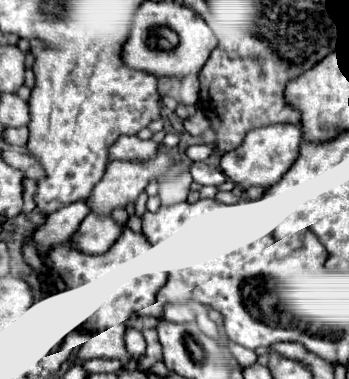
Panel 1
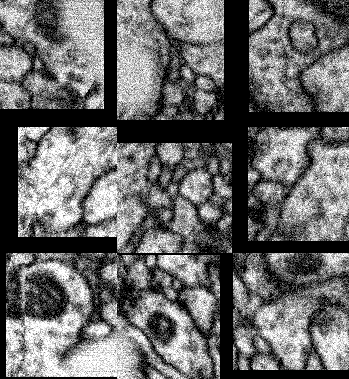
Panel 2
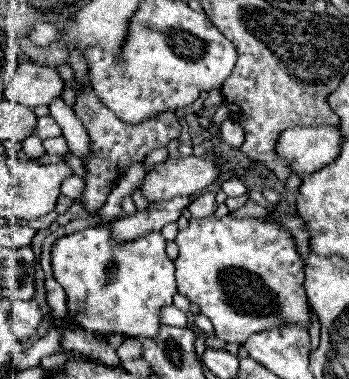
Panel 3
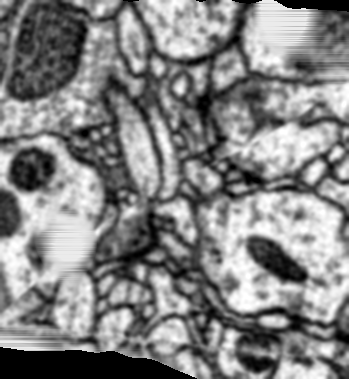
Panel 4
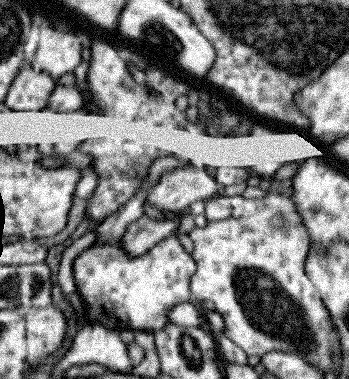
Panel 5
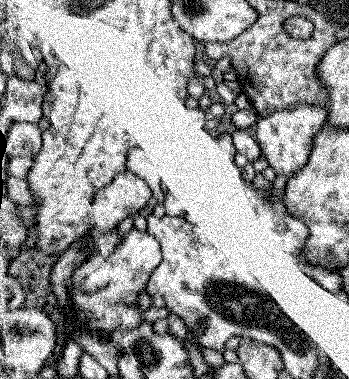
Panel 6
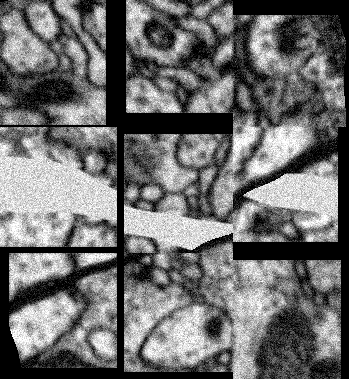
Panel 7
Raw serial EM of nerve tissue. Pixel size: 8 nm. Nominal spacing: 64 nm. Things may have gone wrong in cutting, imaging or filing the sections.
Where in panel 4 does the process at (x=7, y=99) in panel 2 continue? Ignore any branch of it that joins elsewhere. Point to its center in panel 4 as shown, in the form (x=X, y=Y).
(x=118, y=295)

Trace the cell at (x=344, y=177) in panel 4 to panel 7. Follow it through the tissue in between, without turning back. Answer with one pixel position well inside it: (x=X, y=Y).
(x=40, y=18)

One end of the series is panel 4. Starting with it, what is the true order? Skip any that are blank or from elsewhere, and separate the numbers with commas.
4, 3, 5, 1, 6, 7, 2

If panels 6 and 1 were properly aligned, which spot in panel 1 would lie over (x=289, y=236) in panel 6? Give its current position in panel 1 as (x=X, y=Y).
(x=304, y=259)

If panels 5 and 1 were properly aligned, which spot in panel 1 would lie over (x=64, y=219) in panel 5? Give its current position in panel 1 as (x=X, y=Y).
(x=23, y=200)

